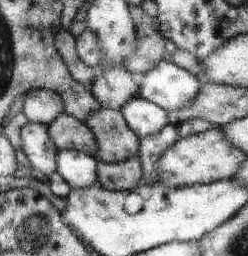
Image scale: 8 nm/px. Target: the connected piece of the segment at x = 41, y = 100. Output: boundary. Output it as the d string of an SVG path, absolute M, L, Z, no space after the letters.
M34 89L26 93L23 113L30 123L52 124L65 110L65 101L52 90Z

